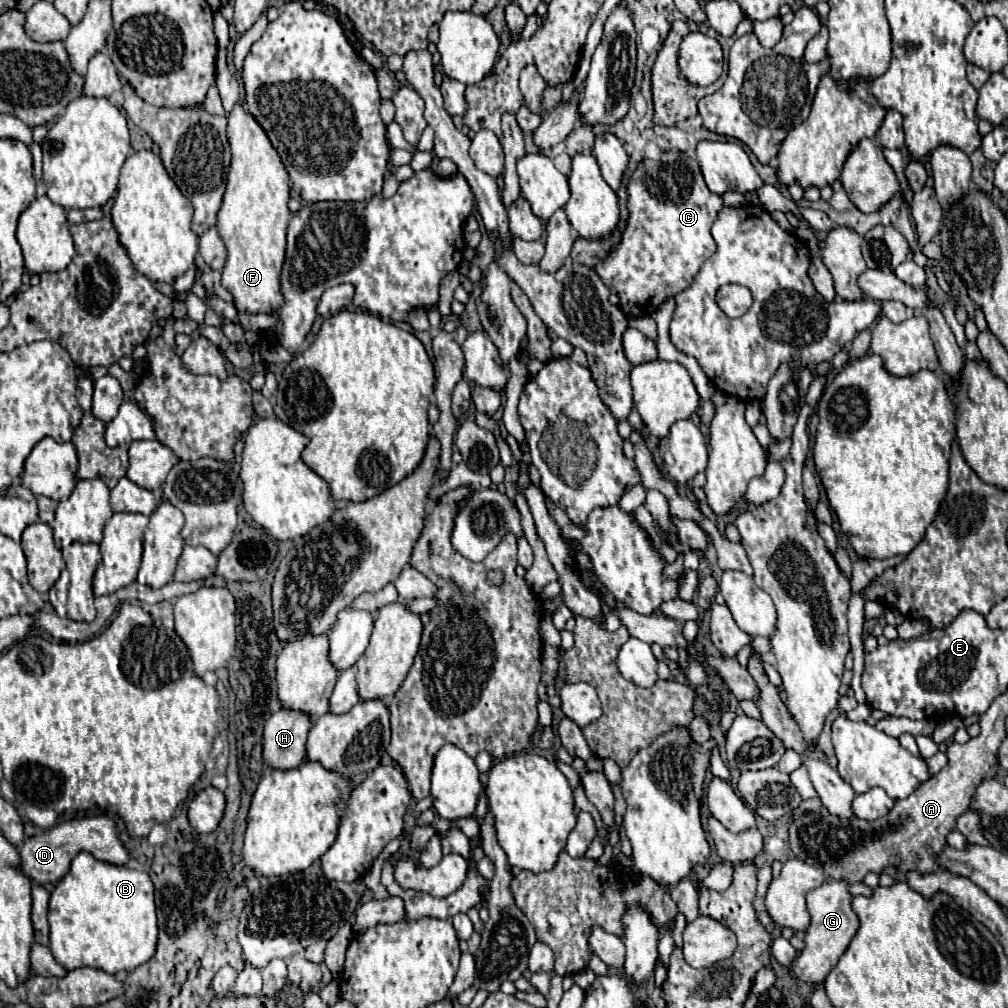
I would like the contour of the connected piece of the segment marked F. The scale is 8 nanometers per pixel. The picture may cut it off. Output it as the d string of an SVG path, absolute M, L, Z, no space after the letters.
M236 103L228 113L228 141L232 163L216 223L228 249L222 287L234 295L236 309L270 315L284 303L280 297L280 265L286 251L286 227L292 219L288 211L290 177L266 131L242 103Z

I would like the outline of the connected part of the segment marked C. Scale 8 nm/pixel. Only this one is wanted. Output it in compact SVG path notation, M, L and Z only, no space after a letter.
M666 151L658 161L644 159L632 173L626 191L630 217L622 243L594 269L620 297L620 309L628 317L644 317L652 315L666 297L686 289L700 265L716 251L710 227L724 203L706 187L698 161L674 151Z

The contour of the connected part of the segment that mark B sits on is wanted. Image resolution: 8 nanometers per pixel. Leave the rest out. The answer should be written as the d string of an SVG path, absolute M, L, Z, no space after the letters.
M86 851L72 859L70 873L52 891L48 921L50 951L68 971L88 965L116 975L134 971L156 953L158 919L148 873L102 863Z

